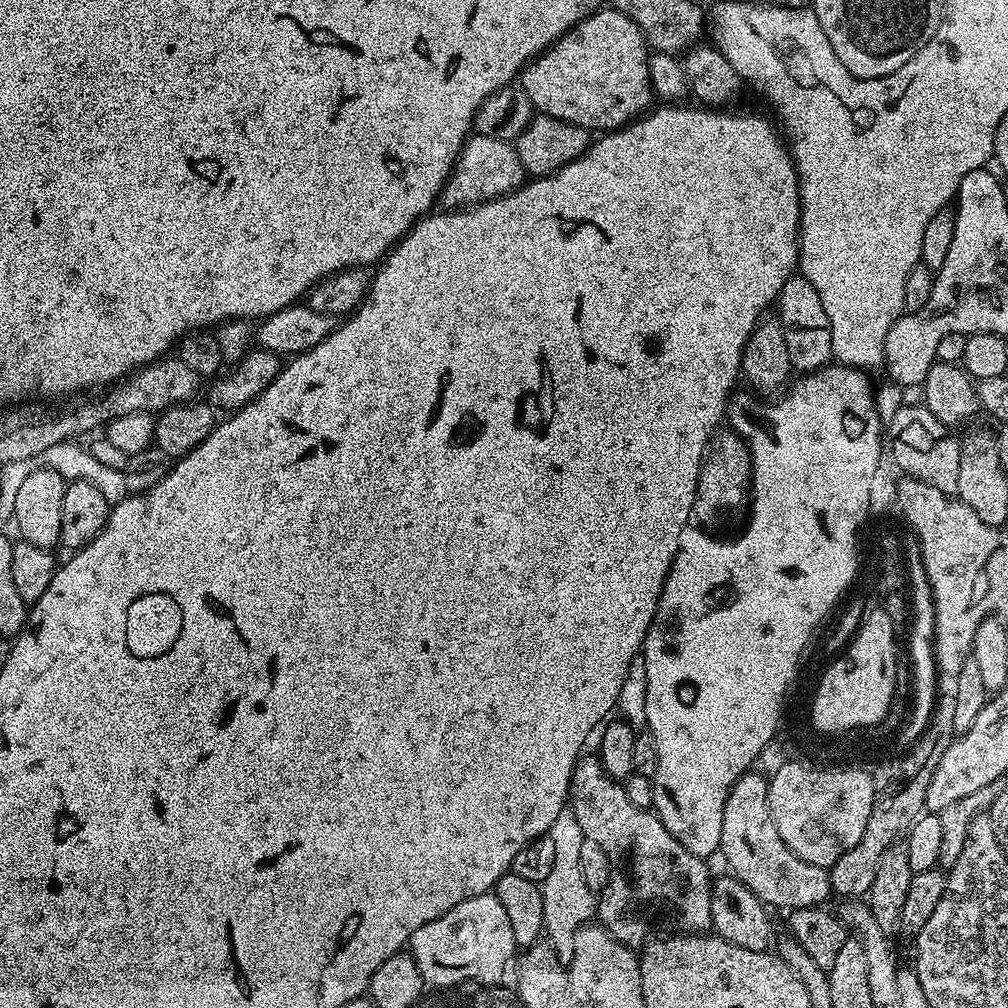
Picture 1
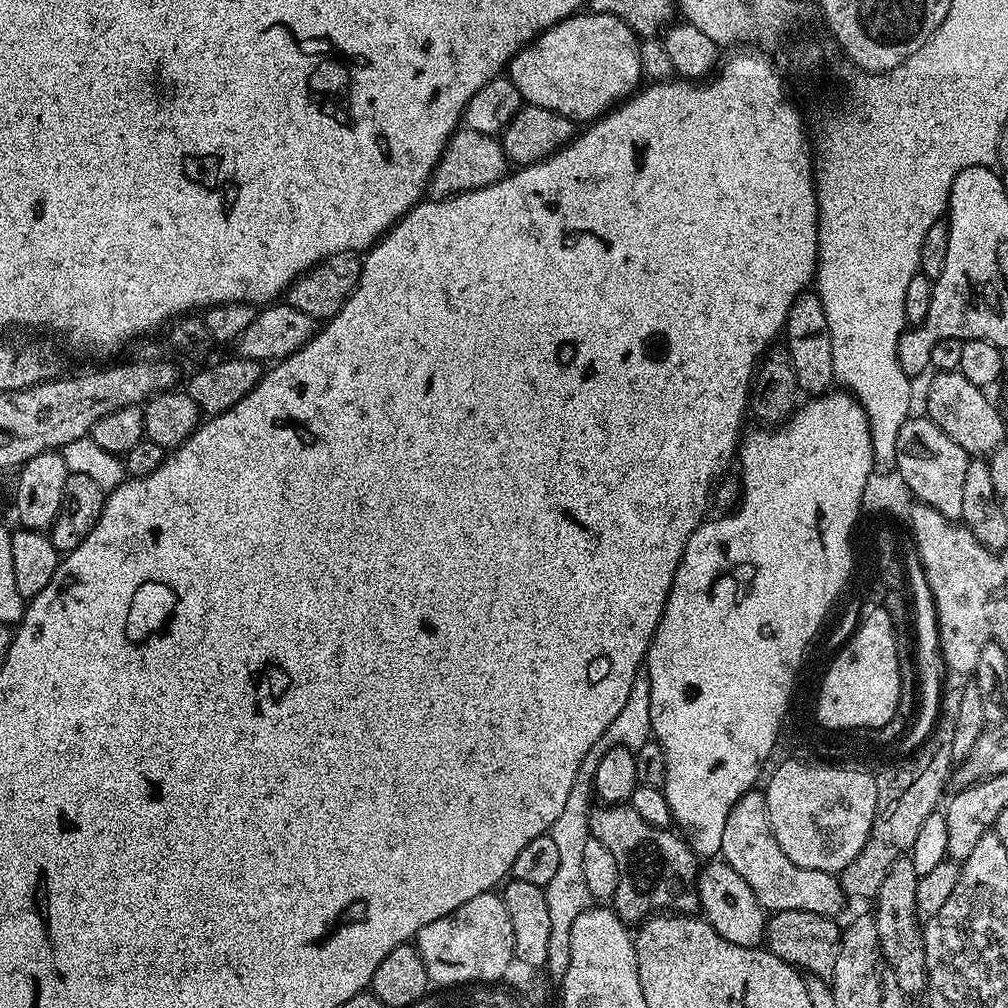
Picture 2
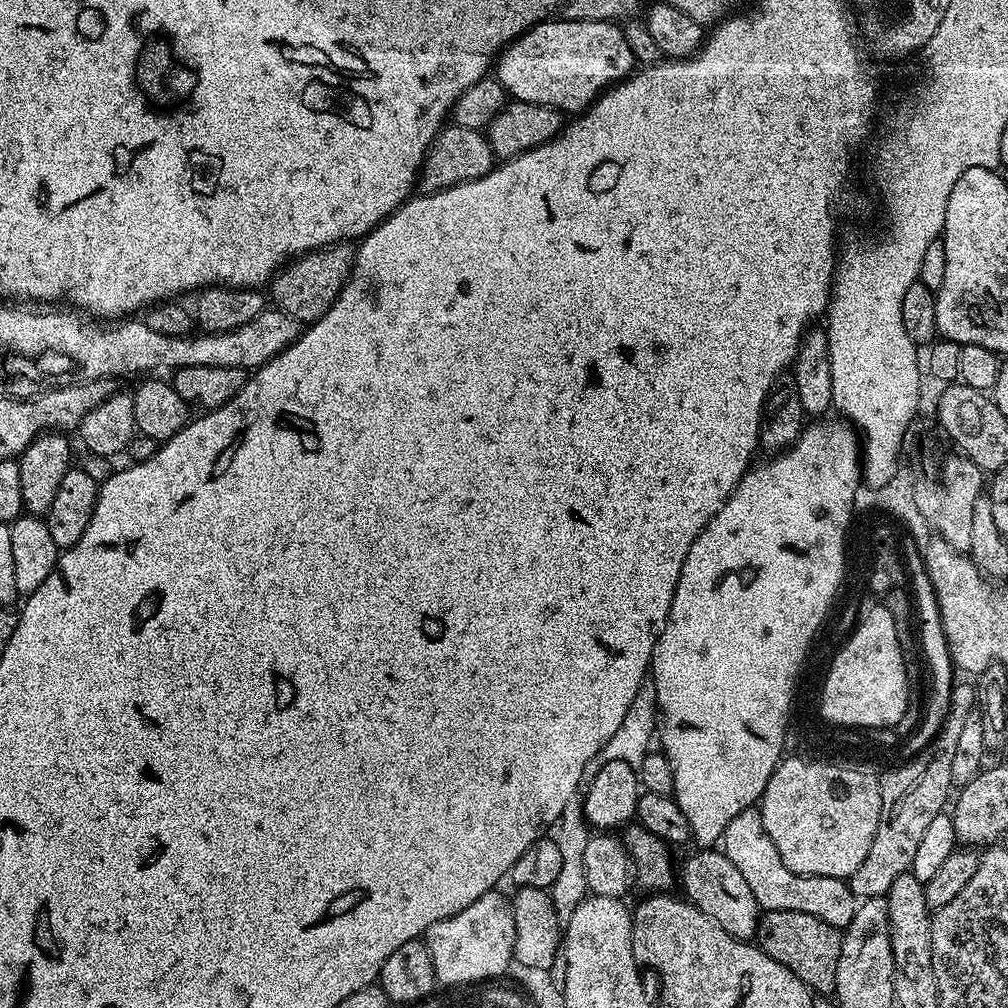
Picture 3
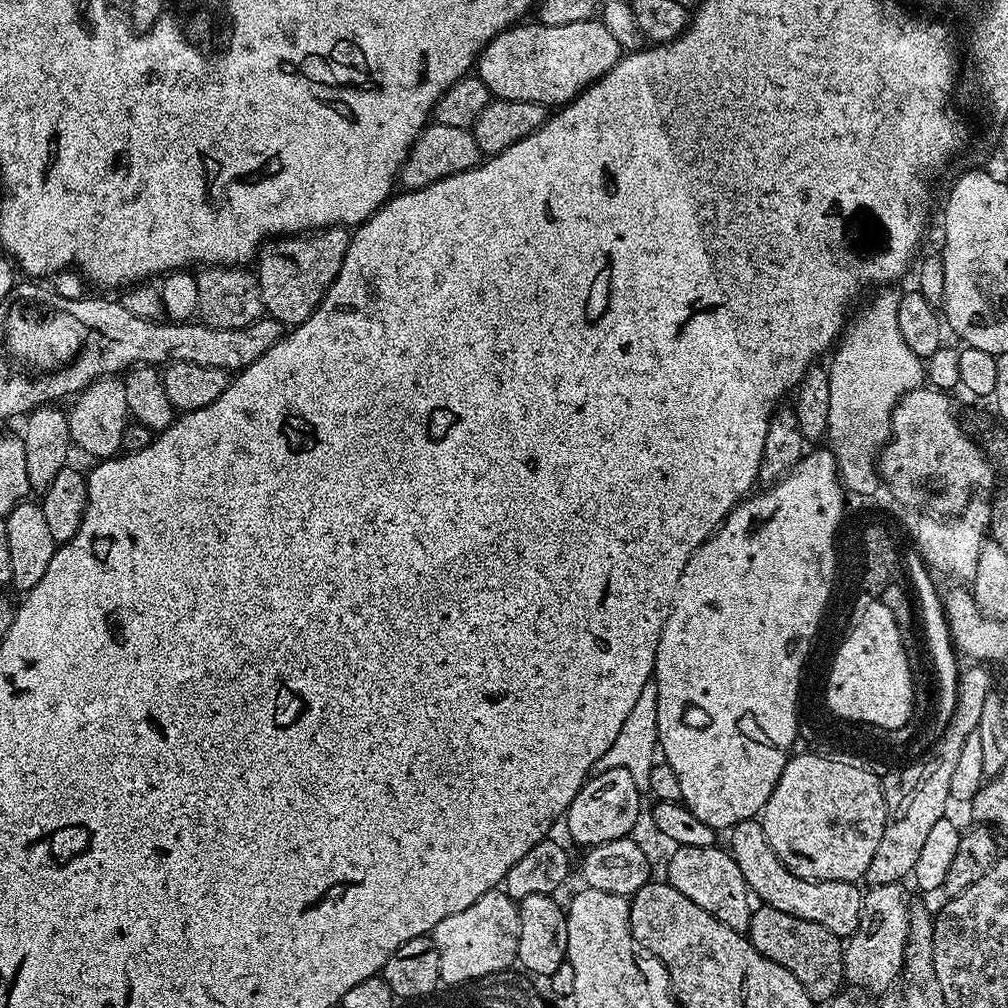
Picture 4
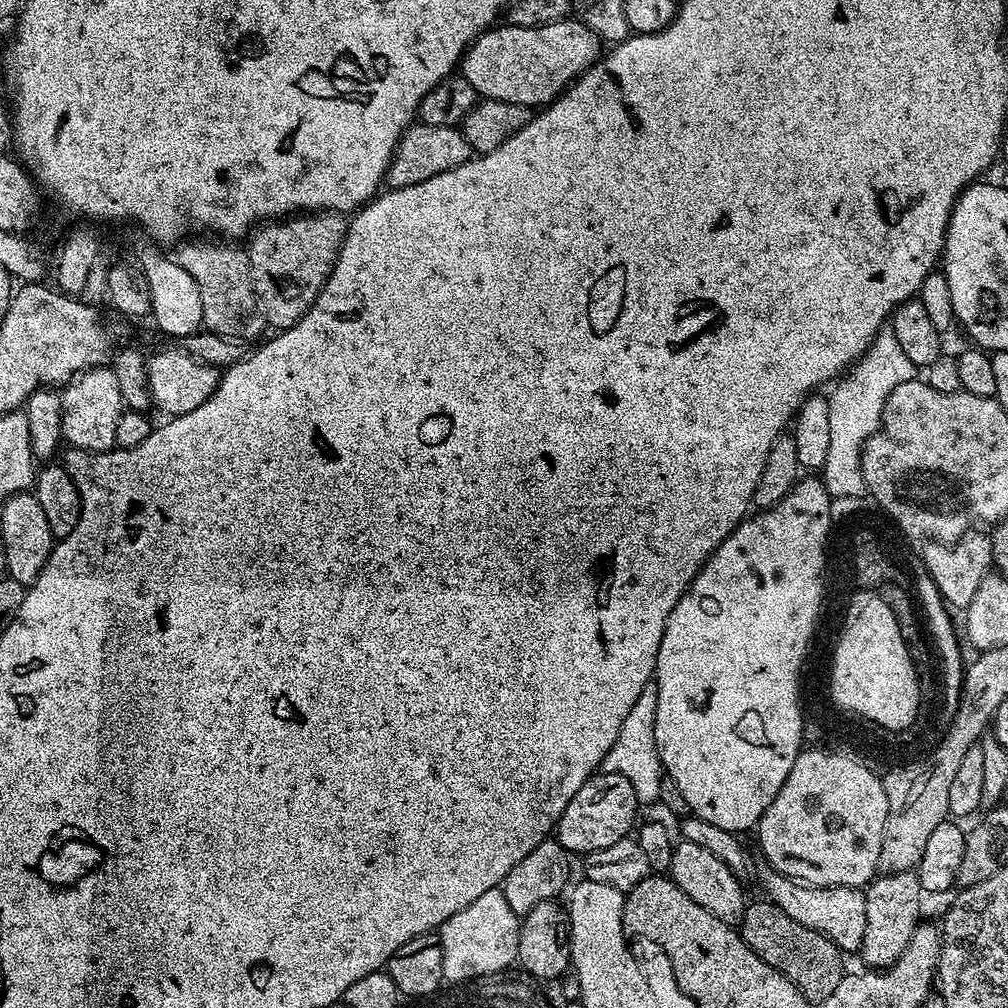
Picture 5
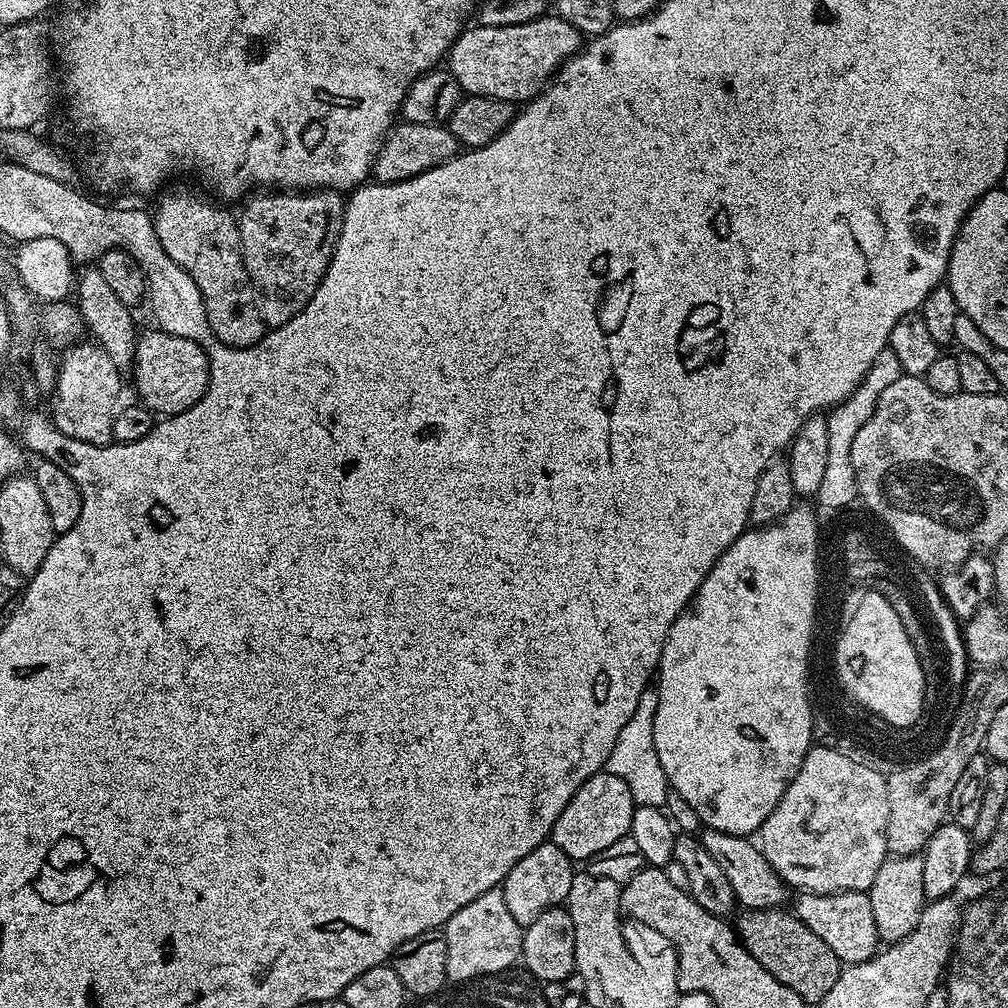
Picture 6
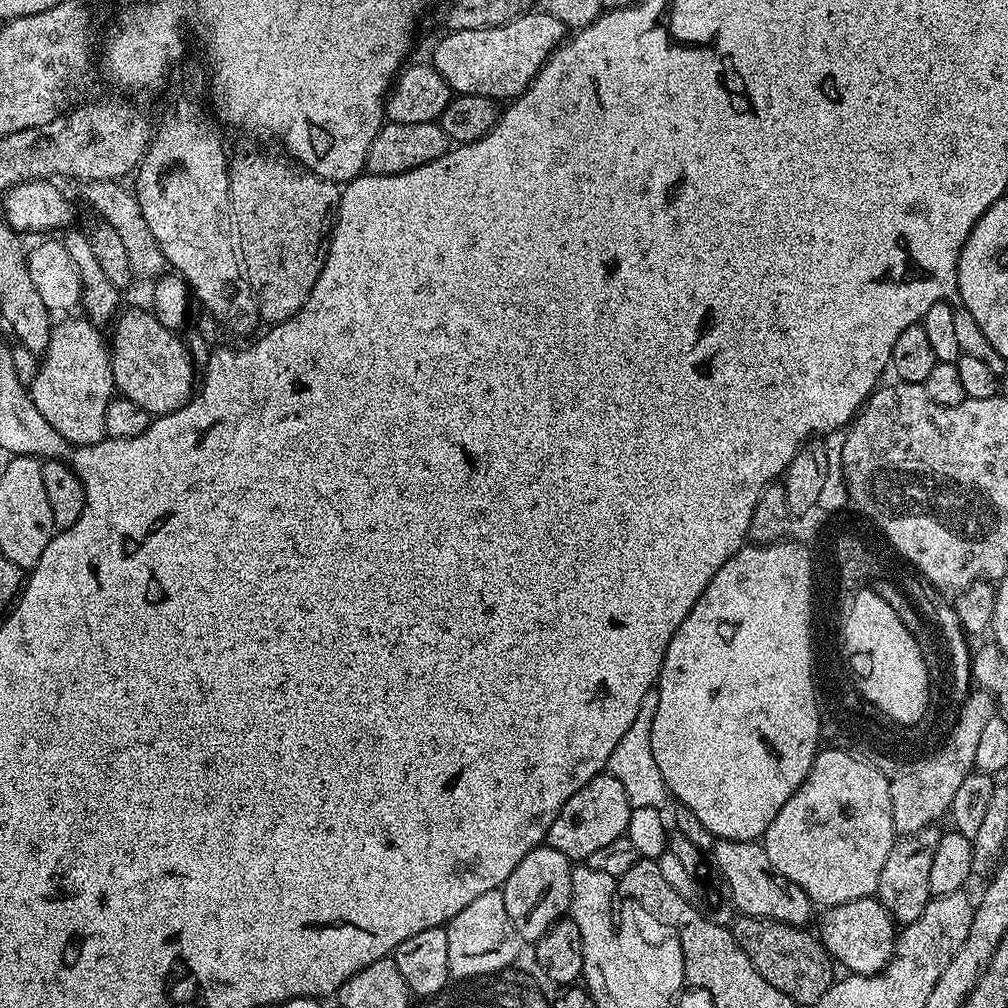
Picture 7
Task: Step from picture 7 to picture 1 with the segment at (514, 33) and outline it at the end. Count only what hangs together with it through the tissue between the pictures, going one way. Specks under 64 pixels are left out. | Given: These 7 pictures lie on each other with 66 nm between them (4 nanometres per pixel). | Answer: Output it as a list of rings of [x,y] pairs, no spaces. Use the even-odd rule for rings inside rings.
[[[605,6],[578,22],[562,39],[556,40],[541,56],[529,62],[520,73],[518,84],[537,113],[589,130],[597,128],[600,134],[614,132],[639,120],[653,103],[649,55],[650,49],[642,30],[638,30],[638,26],[634,26],[634,22],[630,22],[630,18],[626,18],[626,14],[619,12],[615,6]]]

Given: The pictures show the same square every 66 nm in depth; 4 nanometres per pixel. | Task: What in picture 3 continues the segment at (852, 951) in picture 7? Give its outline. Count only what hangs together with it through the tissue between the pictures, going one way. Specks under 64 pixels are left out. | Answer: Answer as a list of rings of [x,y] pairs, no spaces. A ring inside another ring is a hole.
[[[753,806],[742,810],[730,826],[726,826],[722,837],[722,851],[734,867],[746,878],[758,906],[764,912],[778,910],[794,910],[802,914],[814,914],[814,918],[822,918],[830,926],[845,929],[854,918],[858,898],[848,889],[847,883],[829,876],[807,876],[794,874],[786,862],[782,862],[782,854],[778,854],[778,846],[774,846],[770,834],[766,834],[766,826],[762,826],[759,807]]]

